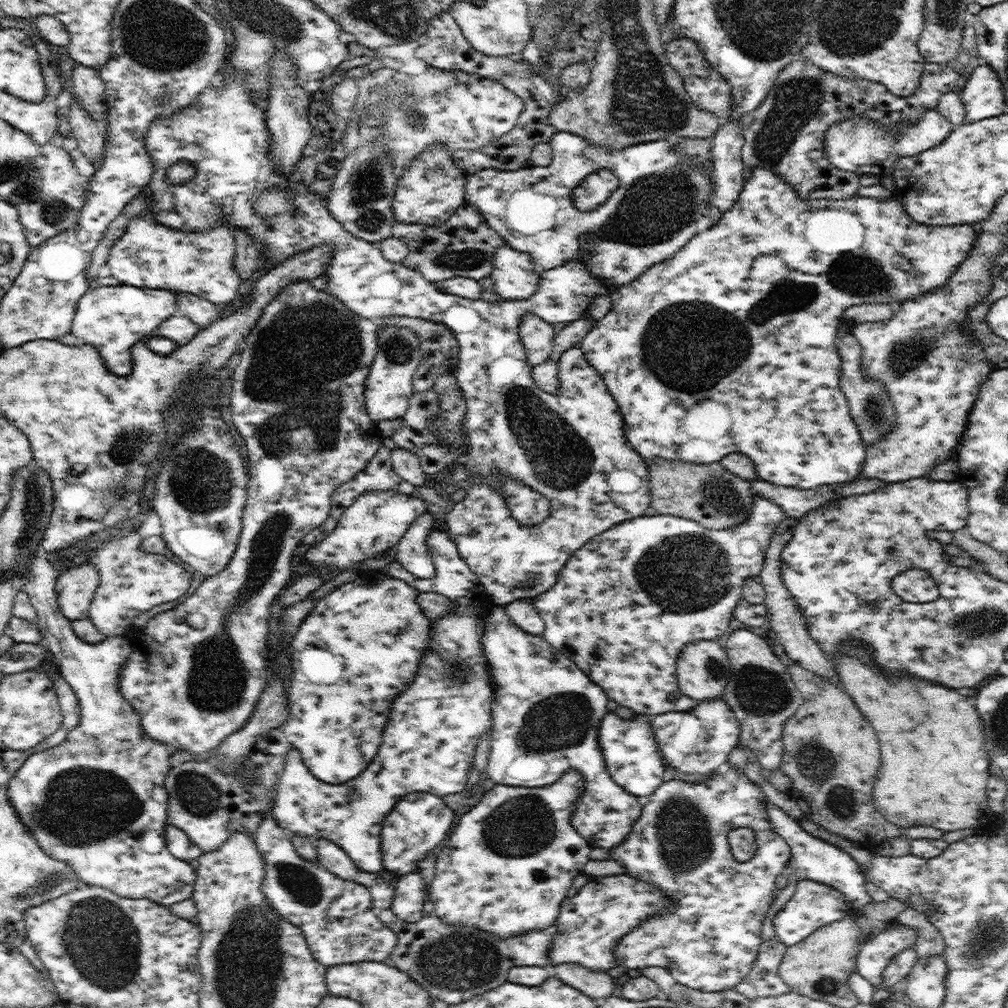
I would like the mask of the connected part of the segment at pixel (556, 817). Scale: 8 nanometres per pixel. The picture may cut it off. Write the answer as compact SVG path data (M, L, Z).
M570 770L550 786L526 788L496 784L488 790L480 802L460 818L437 852L429 898L438 918L450 926L474 926L500 940L554 925L574 878L583 873L590 860L592 847L572 826L572 811L584 791L584 783L582 774Z

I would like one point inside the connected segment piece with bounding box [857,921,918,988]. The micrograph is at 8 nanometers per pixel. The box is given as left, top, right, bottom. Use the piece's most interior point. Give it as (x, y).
(877, 953)

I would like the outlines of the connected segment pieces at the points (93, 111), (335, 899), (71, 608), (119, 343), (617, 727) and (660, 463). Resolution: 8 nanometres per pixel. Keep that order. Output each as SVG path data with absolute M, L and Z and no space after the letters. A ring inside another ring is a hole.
M76 63L72 71L72 87L71 94L74 94L74 98L78 100L77 104L81 105L81 108L91 117L92 121L100 121L105 119L106 104L104 97L105 84L101 79L99 69L92 68L90 66L84 66L84 64Z
M274 804L270 806L270 814L258 826L255 836L264 866L260 890L268 904L284 920L302 930L312 956L327 969L336 964L387 962L398 943L398 936L372 910L370 890L362 884L338 878L317 862L303 860L292 844L293 835L288 828L278 826L273 810Z
M91 562L62 568L55 583L59 612L70 622L85 617L99 582L100 574Z
M123 283L116 286L101 286L92 292L86 292L78 300L71 333L98 348L106 368L110 371L118 376L128 375L132 371L130 347L142 338L150 336L154 328L176 314L176 301L178 296L168 289L152 289Z
M614 711L605 714L598 730L598 743L611 777L626 792L647 799L666 780L663 755L658 751L655 734L647 715L637 715L628 720L619 718Z
M654 457L647 465L651 506L658 514L686 517L709 529L726 529L746 521L752 513L751 481L736 476L720 461L700 464Z

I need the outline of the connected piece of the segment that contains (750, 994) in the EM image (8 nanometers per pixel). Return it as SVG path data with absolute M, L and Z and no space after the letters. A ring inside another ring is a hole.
M776 934L770 939L763 940L754 966L750 969L748 976L742 979L742 982L738 983L734 989L750 1000L778 996L792 991L792 988L784 984L784 980L778 974L786 949L786 944L782 944Z

